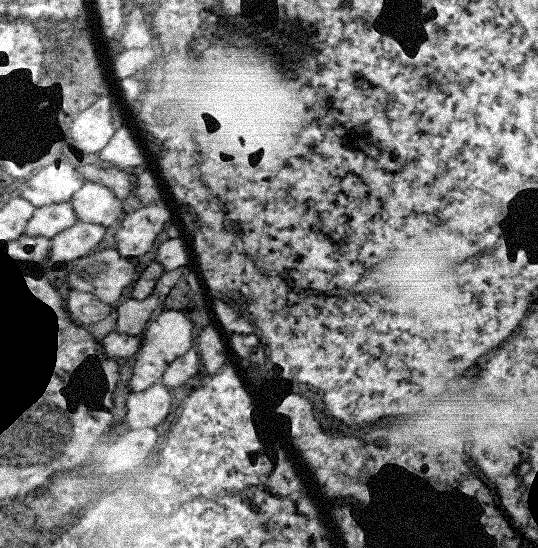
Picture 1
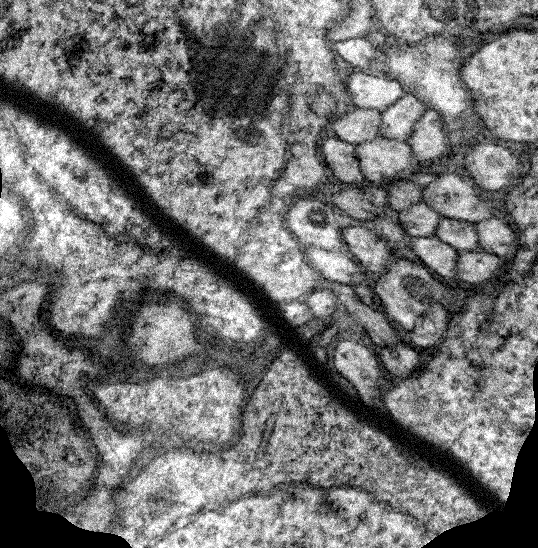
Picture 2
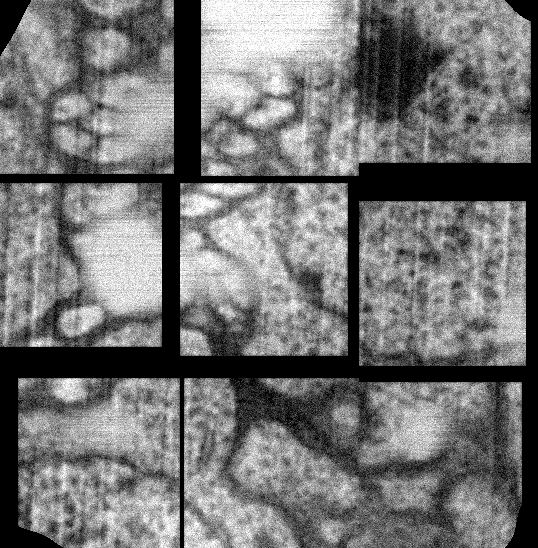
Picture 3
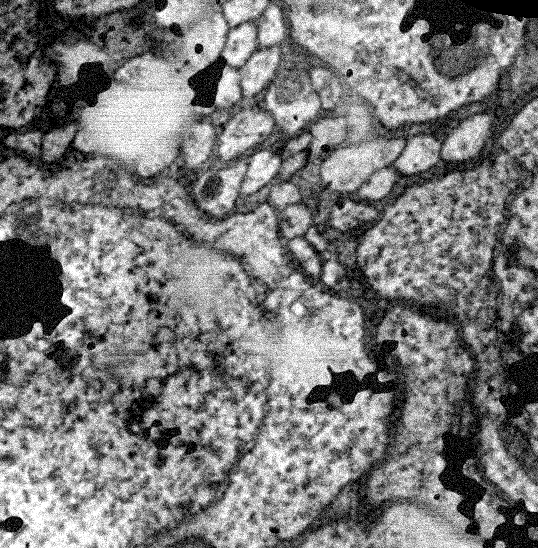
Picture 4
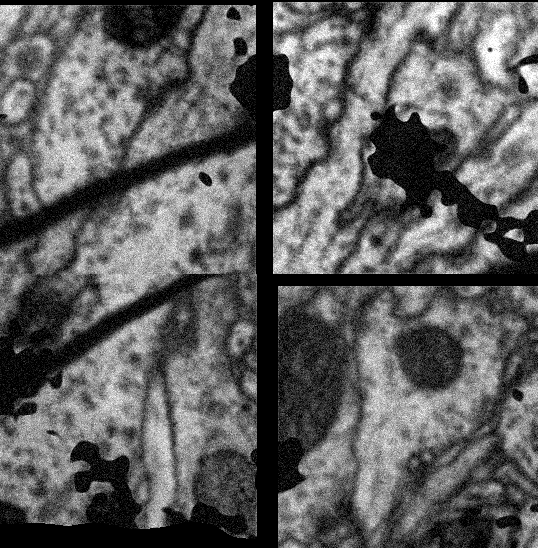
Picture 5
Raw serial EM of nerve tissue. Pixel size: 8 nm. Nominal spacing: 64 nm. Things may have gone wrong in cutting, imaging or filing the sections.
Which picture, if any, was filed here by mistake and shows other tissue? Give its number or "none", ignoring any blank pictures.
5

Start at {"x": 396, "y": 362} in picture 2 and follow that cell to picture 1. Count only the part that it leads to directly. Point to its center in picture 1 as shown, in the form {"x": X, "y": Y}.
{"x": 119, "y": 346}

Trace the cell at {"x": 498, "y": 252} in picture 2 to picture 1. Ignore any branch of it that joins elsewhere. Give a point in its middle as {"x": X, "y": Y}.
{"x": 3, "y": 226}

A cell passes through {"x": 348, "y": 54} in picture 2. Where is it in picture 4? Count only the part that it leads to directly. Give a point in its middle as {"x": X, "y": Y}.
{"x": 57, "y": 143}

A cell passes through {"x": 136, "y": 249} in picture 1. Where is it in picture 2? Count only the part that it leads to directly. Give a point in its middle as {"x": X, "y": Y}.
{"x": 368, "y": 248}

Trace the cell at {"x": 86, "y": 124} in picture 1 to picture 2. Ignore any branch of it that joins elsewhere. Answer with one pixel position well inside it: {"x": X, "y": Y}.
{"x": 427, "y": 142}

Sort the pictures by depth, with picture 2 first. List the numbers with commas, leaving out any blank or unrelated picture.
2, 3, 4, 1

